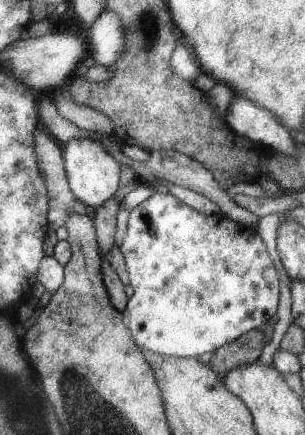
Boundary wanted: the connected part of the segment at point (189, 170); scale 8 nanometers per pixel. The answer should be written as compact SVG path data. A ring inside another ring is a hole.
M101 139L101 143L107 143L107 151L109 151L111 155L119 161L119 163L126 164L134 173L146 178L147 182L162 179L163 181L173 183L173 185L181 186L197 192L198 194L204 195L213 201L213 203L217 204L221 215L226 216L227 218L234 220L235 223L246 226L247 228L257 225L258 221L261 219L259 216L237 205L233 198L229 196L226 190L224 190L215 177L213 177L211 171L209 171L209 169L205 169L205 167L201 165L201 162L195 161L195 159L189 157L188 155L183 155L183 153L166 148L150 152L149 160L146 163L138 163L125 156L122 152L122 148L115 145L115 141L111 141L111 139Z

